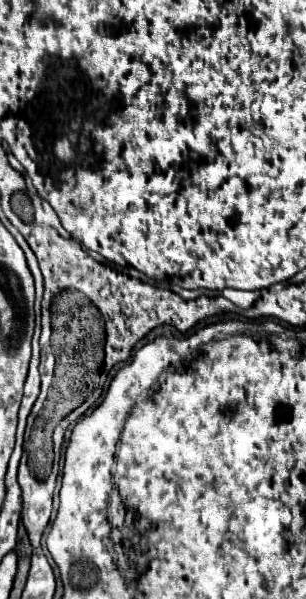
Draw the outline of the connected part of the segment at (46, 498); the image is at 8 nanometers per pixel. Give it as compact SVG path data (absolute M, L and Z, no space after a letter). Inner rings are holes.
M22 459L18 467L18 483L22 489L22 523L28 529L30 537L34 535L40 539L50 521L52 511L48 507L52 507L52 493L40 491L40 485L44 483L30 475L26 459Z

